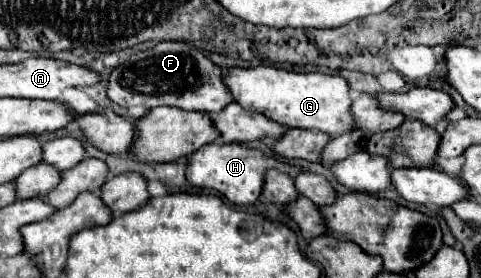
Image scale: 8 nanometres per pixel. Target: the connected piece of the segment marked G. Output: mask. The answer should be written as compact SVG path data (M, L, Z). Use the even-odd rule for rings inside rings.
M270 65L260 67L234 67L226 73L226 85L234 95L236 103L250 111L268 115L270 119L290 129L312 129L328 135L342 135L356 131L352 127L352 93L350 85L342 75L328 75L318 71L288 71Z

